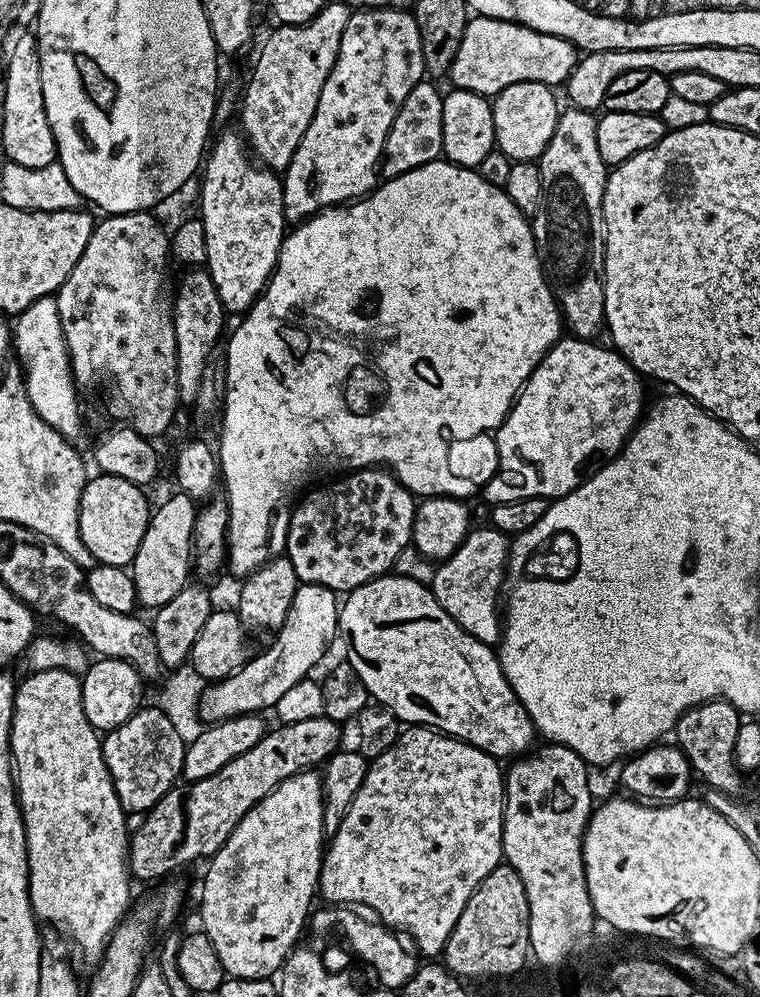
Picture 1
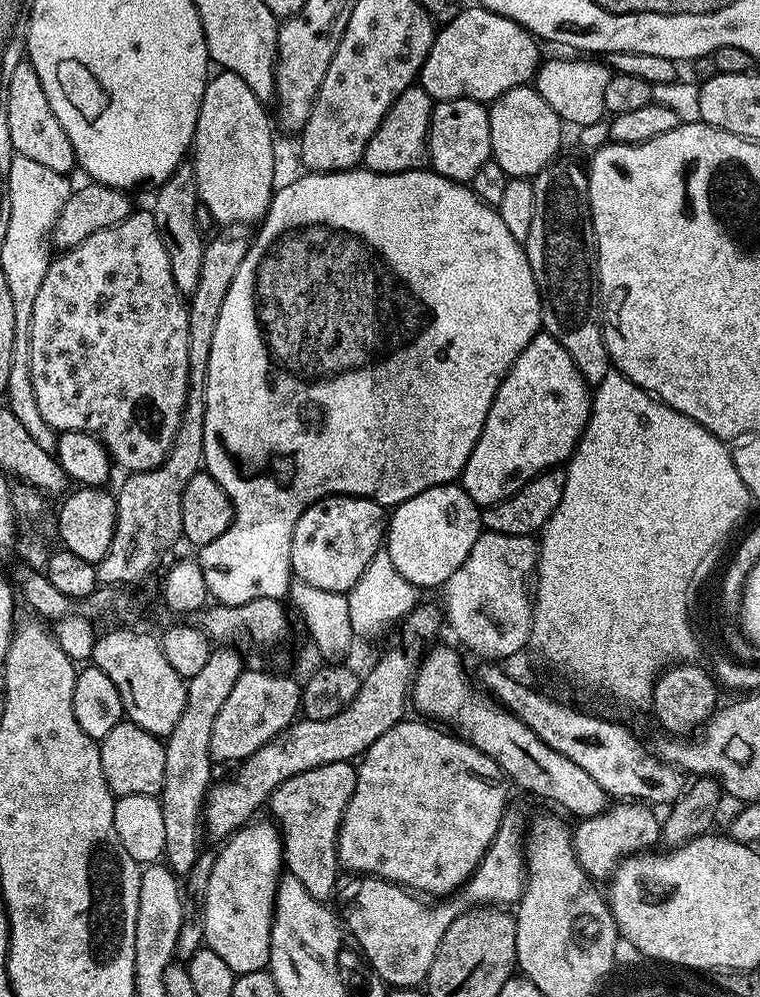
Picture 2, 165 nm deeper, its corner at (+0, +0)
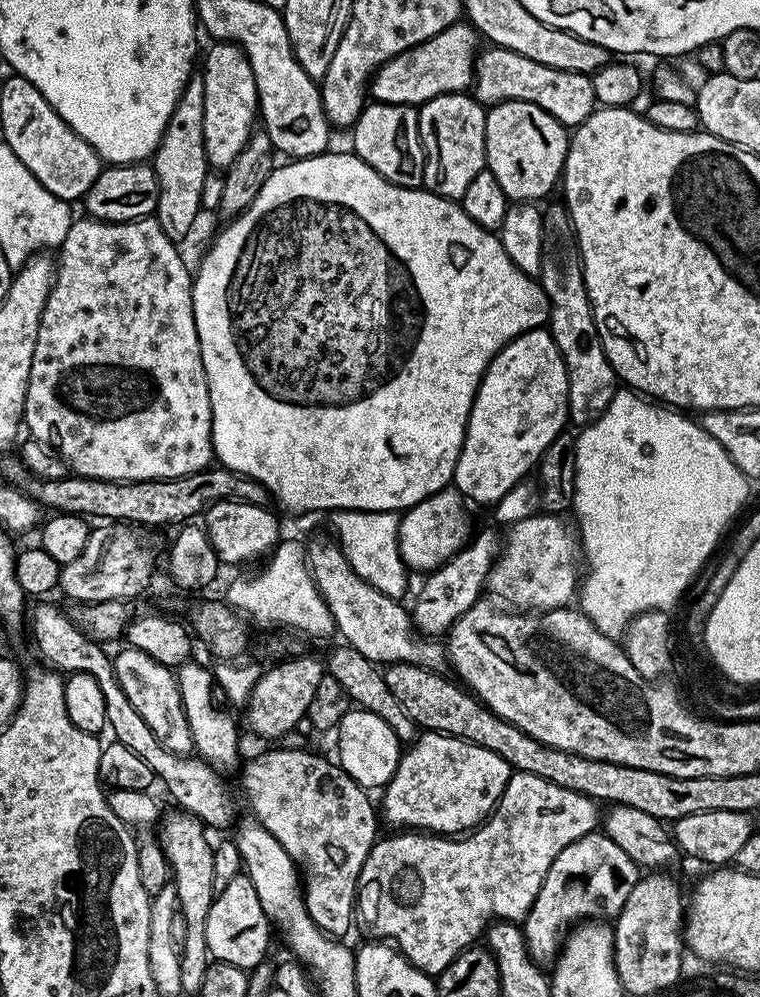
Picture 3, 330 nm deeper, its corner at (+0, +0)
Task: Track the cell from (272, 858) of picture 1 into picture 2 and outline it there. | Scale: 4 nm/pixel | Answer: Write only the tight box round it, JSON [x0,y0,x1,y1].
[203,822,285,974]

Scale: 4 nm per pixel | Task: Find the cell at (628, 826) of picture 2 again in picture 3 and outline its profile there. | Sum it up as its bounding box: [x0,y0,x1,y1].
[522,830,641,966]

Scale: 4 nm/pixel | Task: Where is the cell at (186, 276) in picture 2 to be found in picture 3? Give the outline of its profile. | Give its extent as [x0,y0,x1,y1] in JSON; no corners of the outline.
[150,74,210,242]

